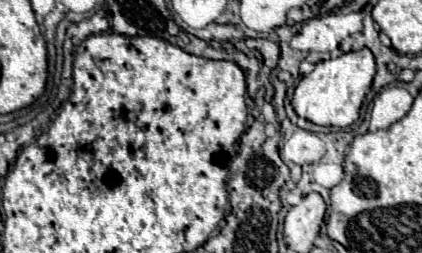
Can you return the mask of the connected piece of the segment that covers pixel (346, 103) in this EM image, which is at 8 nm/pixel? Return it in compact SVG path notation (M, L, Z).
M360 49L352 53L344 53L342 57L328 59L316 63L314 71L304 75L296 85L292 107L298 117L312 121L314 125L326 127L350 127L360 117L360 107L364 103L366 93L372 87L372 79L376 73L374 55L370 49Z

